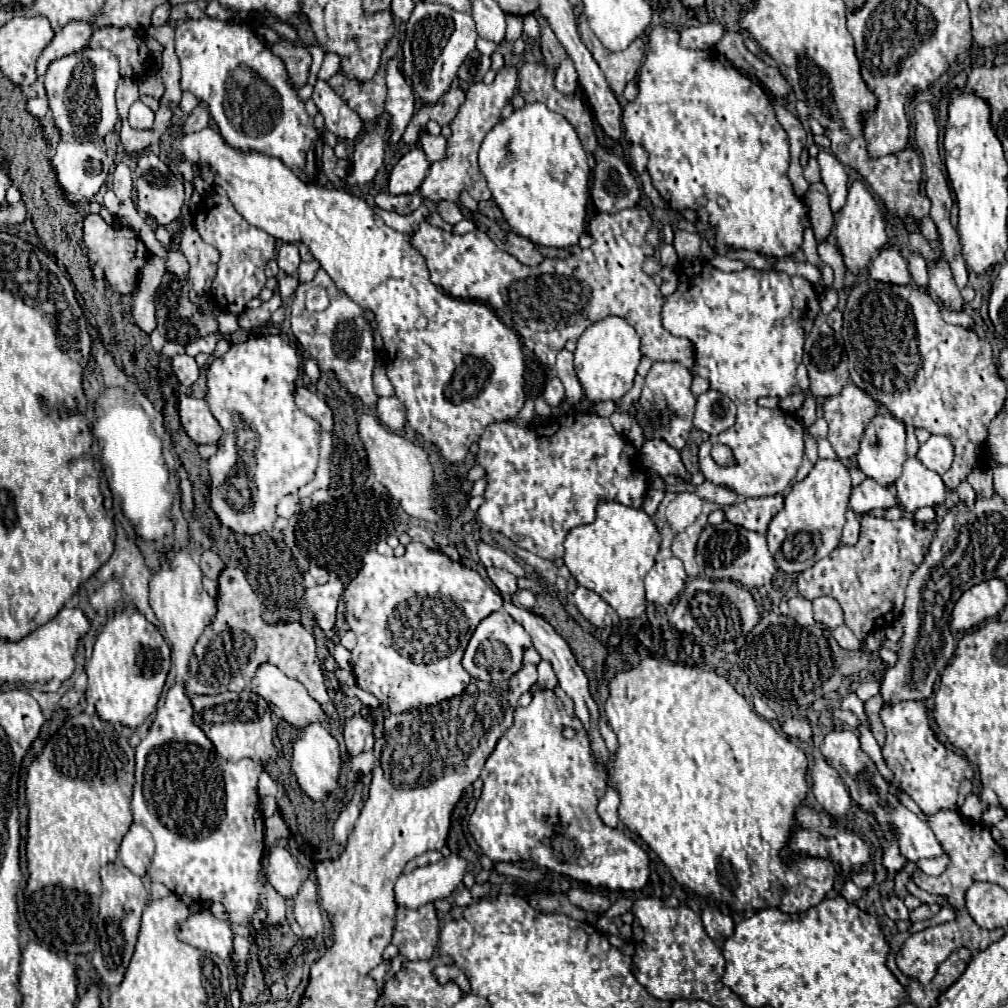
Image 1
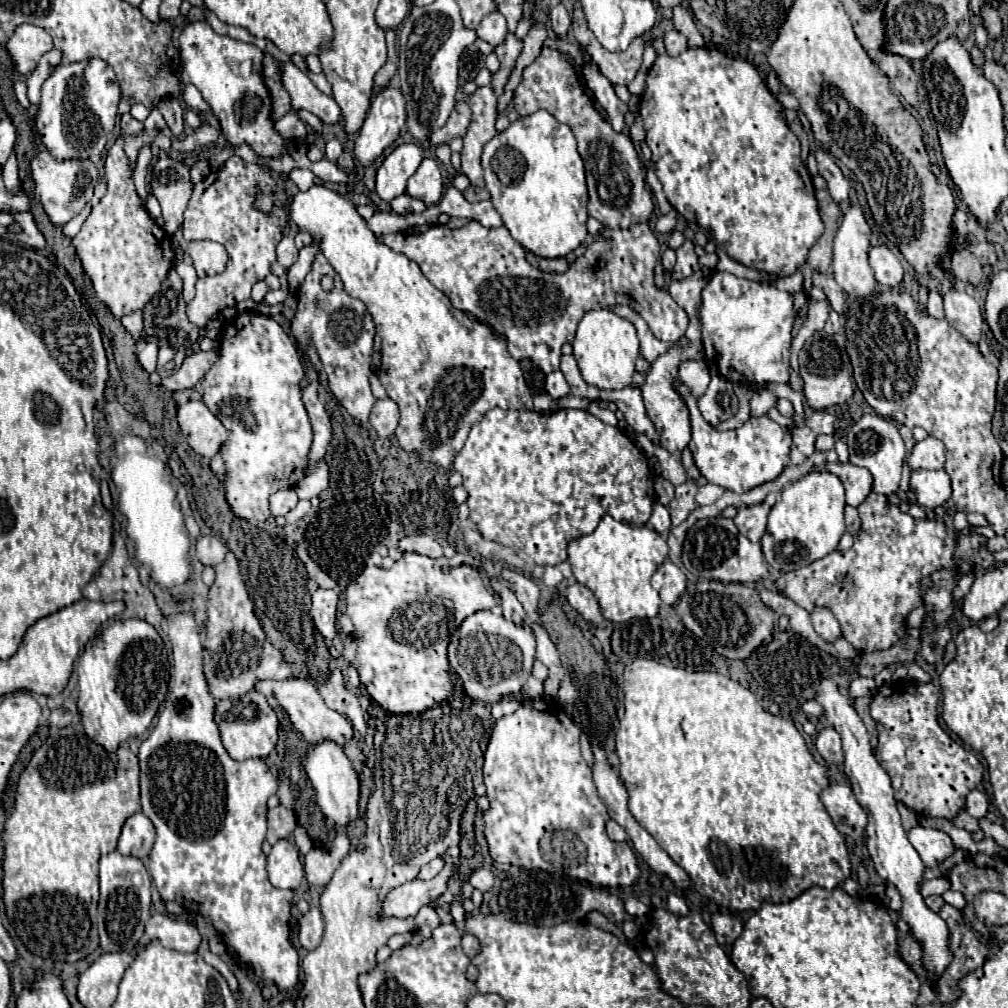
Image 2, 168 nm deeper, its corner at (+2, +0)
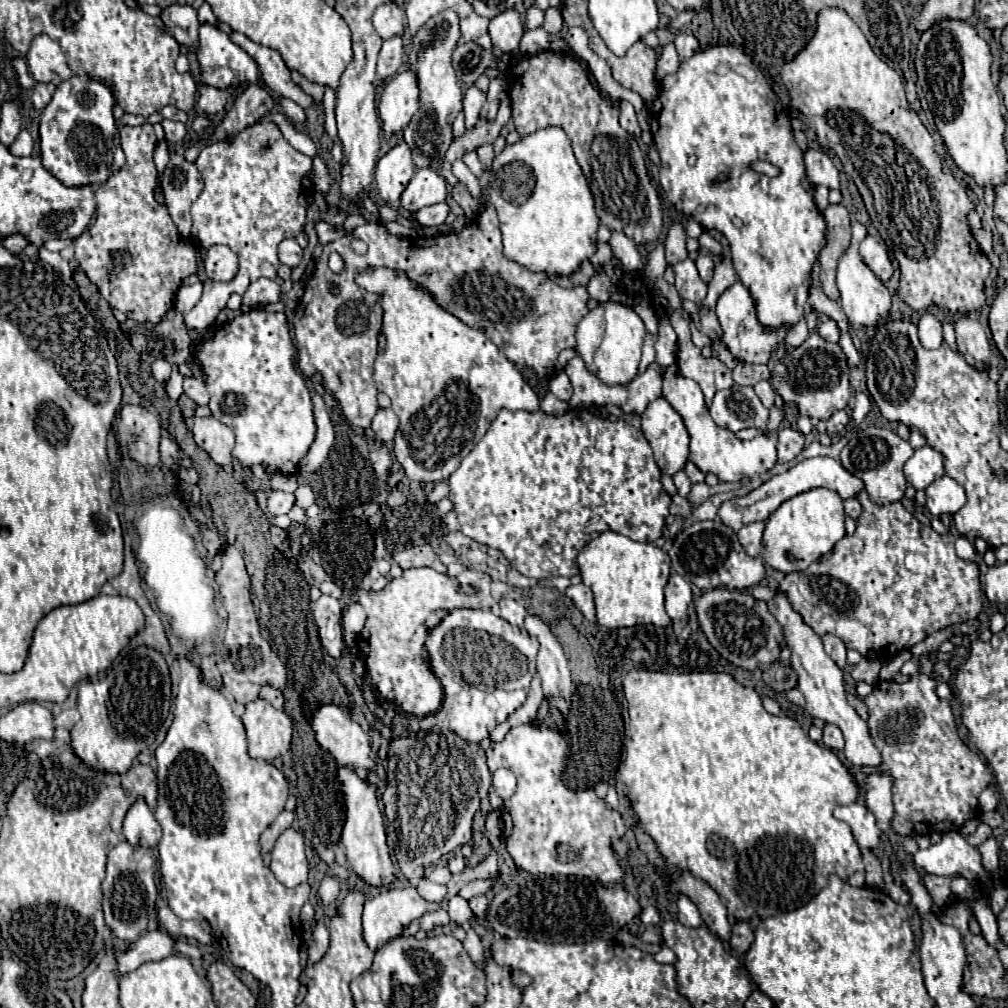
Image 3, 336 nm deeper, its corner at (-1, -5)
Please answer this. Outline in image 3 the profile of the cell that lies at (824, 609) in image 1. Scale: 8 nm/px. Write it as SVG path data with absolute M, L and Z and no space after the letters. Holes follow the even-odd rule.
M824 635L822 641L824 641L824 649L832 657L832 661L840 669L844 669L846 667L846 647L844 647L844 643L836 635Z

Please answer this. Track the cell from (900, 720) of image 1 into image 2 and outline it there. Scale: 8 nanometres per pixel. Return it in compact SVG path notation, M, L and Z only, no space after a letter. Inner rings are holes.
M891 682L879 688L871 702L871 716L879 726L877 760L893 780L895 798L923 816L953 820L965 796L983 780L977 756L955 744L937 722L939 688L935 684Z

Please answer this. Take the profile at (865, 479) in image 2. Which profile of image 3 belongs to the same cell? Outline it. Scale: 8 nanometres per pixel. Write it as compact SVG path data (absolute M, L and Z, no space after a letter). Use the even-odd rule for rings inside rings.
M814 457L814 459L804 459L800 463L796 463L794 467L790 467L786 473L780 473L780 475L774 475L772 479L768 479L766 483L762 483L760 487L756 487L754 491L750 491L748 495L744 497L734 497L734 499L728 499L724 501L720 507L718 507L718 517L722 519L722 523L726 523L730 529L738 531L742 525L748 525L748 523L754 523L754 521L766 521L770 513L774 513L780 503L804 493L804 491L810 491L810 489L816 489L816 487L824 487L824 489L830 489L830 491L836 491L842 499L848 499L848 497L856 497L860 489L864 489L864 483L860 479L856 479L854 475L850 475L840 461L832 459L832 457Z

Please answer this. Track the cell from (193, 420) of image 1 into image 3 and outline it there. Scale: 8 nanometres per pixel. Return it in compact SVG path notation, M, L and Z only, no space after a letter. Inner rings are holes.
M196 417L192 425L194 441L200 449L204 449L212 461L220 467L232 463L232 447L234 447L234 431L222 421L210 417Z

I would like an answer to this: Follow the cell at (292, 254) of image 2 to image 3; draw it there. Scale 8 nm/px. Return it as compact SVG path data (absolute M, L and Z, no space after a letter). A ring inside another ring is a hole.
M284 239L278 247L278 257L280 257L280 263L288 265L288 267L296 267L300 261L302 261L302 247L298 245L296 239Z

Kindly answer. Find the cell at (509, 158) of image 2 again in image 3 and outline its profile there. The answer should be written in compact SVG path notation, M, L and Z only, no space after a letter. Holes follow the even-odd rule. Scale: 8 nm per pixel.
M548 127L520 139L514 145L506 145L506 149L492 163L492 179L488 195L490 195L490 205L494 205L494 209L498 211L500 231L504 239L504 255L510 261L520 263L522 267L536 273L572 275L574 271L578 271L582 261L590 259L596 253L596 231L600 221L594 211L594 199L588 181L582 175L582 169L578 167L578 161L570 147L570 139L560 127ZM506 181L510 181L510 185L516 187L514 193L506 191L510 189L506 187Z

